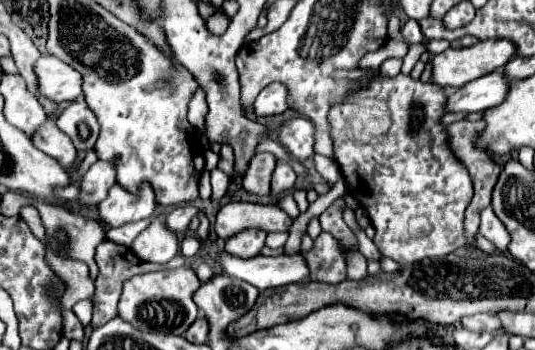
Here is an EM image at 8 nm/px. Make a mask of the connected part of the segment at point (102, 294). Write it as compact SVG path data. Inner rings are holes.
M103 241L99 247L97 247L97 255L95 255L95 261L99 265L99 277L95 279L95 293L91 297L93 301L93 321L91 321L91 327L97 329L101 325L105 325L109 319L117 317L117 301L121 297L121 289L123 289L123 281L131 279L133 275L141 275L141 273L151 273L151 271L163 271L163 269L177 269L177 267L183 267L185 265L185 257L179 253L175 255L169 263L165 265L155 265L155 263L145 263L141 259L137 259L137 255L133 255L133 251L125 245L117 245L113 241Z

